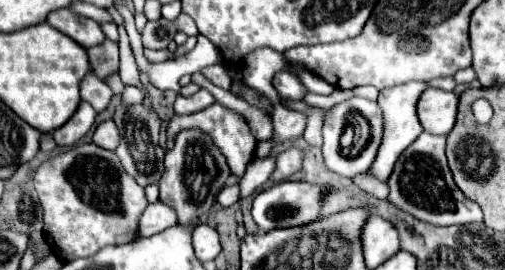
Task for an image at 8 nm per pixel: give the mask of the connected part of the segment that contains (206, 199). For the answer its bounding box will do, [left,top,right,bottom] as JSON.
[159,128,229,224]

